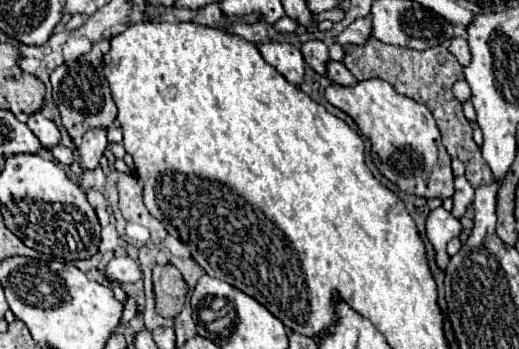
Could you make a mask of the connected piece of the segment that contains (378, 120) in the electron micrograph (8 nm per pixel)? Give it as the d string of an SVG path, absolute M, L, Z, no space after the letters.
M381 79L359 81L355 87L331 85L325 89L325 99L357 123L359 131L371 141L371 151L381 159L379 171L401 191L425 199L453 197L451 157L445 151L435 119L425 105L399 95Z

